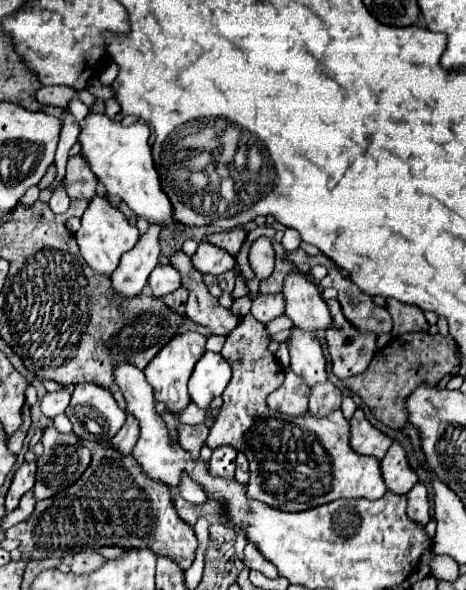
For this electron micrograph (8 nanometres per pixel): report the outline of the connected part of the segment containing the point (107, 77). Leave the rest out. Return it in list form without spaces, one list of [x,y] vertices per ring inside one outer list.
[[[108,62],[108,66],[102,70],[102,74],[98,76],[98,80],[104,84],[104,86],[112,86],[112,82],[116,80],[118,76],[118,66],[114,62]]]

